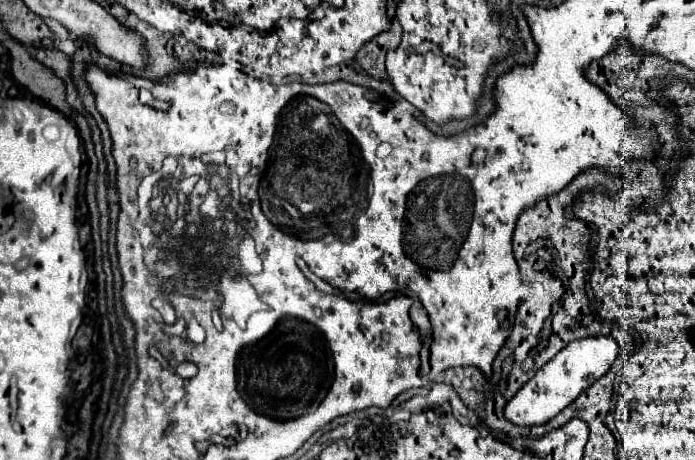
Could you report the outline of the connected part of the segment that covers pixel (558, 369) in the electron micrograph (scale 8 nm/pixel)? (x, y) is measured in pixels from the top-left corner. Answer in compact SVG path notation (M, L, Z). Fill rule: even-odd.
M596 335L578 341L570 341L552 361L548 361L538 373L516 393L504 407L504 415L508 421L516 425L542 425L556 417L566 405L570 405L586 387L590 387L596 379L600 379L614 365L620 355L620 347L610 335Z

